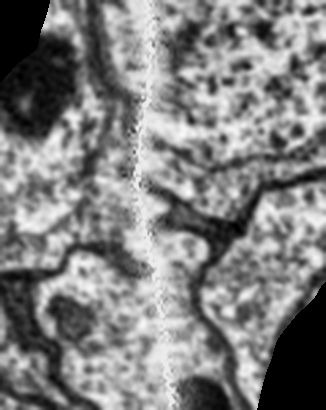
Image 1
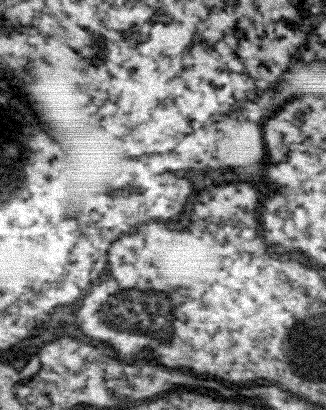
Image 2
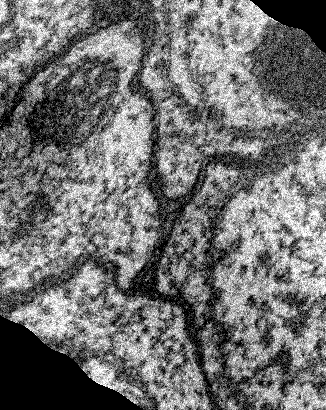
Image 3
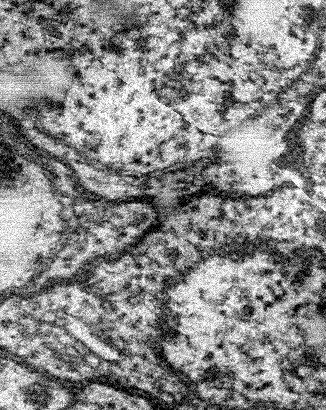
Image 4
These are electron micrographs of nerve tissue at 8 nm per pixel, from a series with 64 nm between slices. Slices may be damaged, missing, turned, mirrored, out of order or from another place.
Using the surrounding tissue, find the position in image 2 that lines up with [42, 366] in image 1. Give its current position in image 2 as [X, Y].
[153, 361]

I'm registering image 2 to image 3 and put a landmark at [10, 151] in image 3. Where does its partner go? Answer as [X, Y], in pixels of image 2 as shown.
[204, 357]

